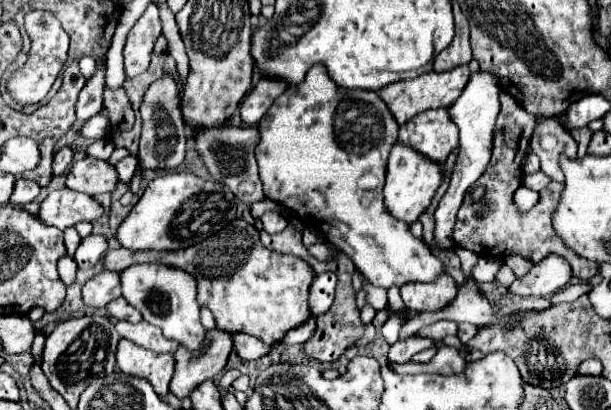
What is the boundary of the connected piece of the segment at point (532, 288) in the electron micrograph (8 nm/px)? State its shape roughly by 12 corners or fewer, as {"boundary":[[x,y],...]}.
{"boundary":[[547,256],[515,280],[515,296],[547,296],[571,280],[561,256]]}

